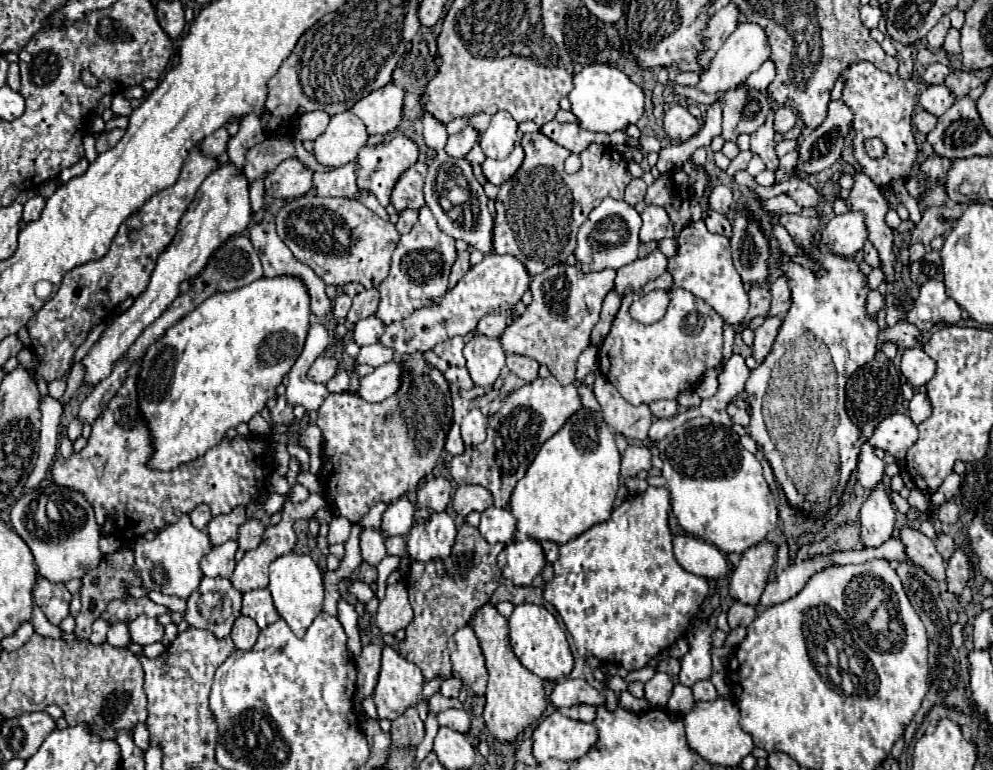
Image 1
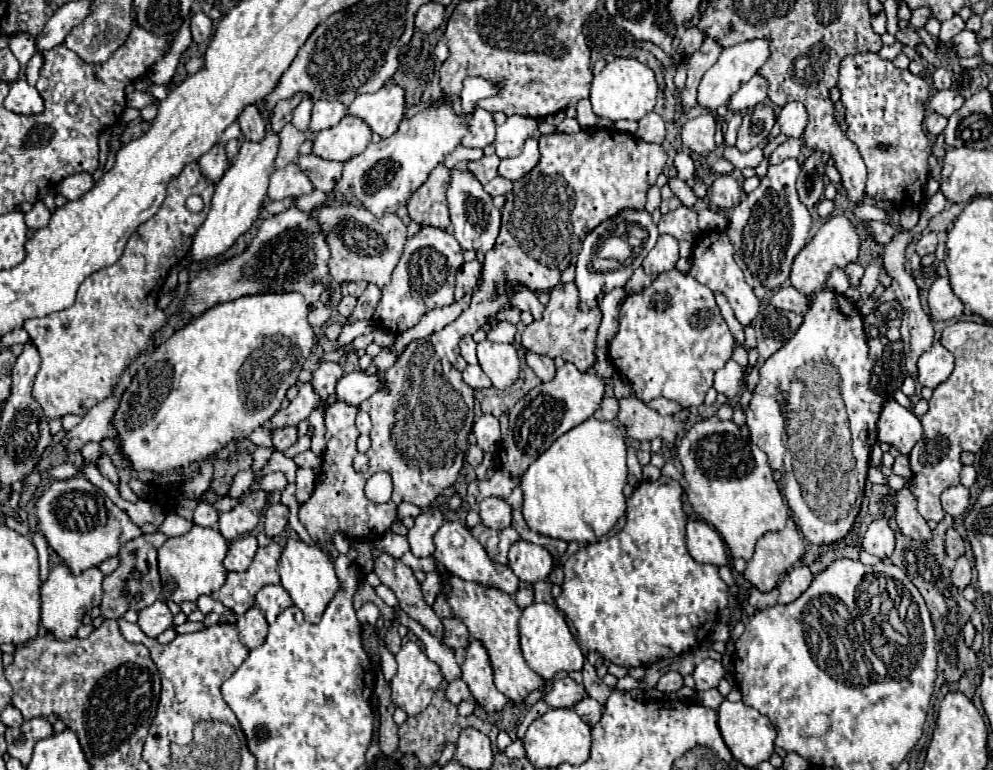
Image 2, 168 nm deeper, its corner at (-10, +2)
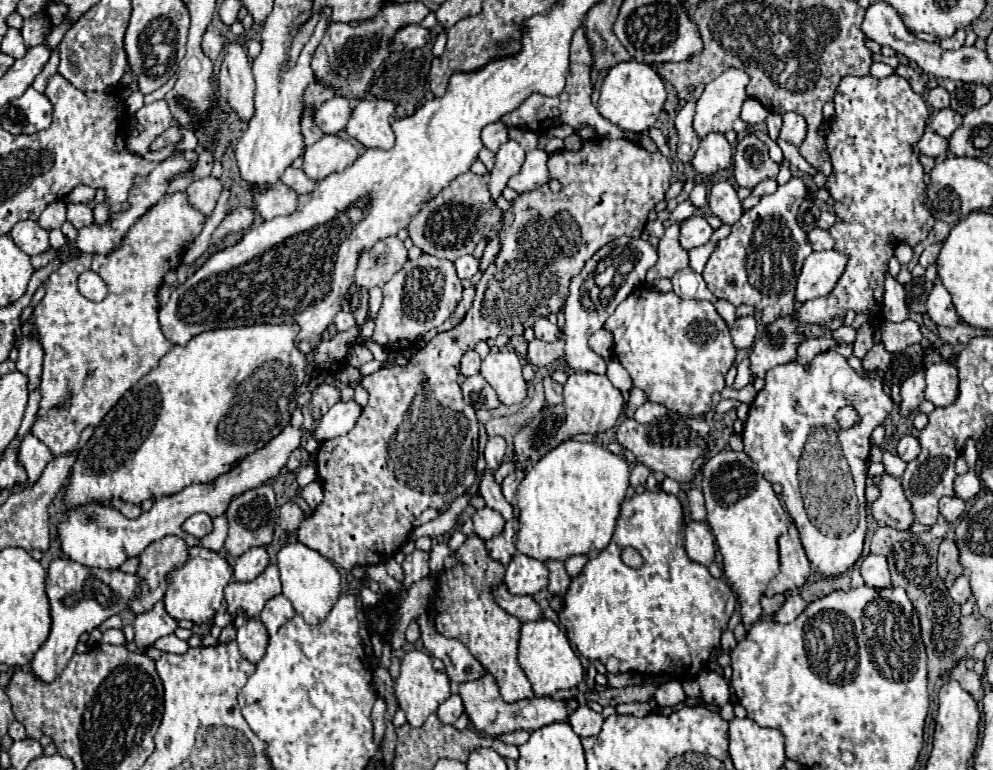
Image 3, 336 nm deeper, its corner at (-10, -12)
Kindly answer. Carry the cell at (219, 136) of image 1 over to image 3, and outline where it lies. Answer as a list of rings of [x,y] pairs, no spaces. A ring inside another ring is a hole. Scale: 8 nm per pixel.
[[[207,176],[207,178],[201,178],[201,180],[195,180],[185,192],[187,192],[187,198],[189,202],[201,210],[205,216],[211,216],[213,208],[215,208],[215,202],[221,194],[221,180],[219,178],[213,178],[213,176]]]

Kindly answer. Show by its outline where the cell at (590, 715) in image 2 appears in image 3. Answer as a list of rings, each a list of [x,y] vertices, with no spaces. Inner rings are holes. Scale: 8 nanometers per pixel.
[[[579,706],[569,714],[567,722],[571,724],[571,728],[577,736],[587,738],[587,736],[597,736],[599,734],[599,730],[603,726],[603,716],[595,710],[591,710],[589,706]]]

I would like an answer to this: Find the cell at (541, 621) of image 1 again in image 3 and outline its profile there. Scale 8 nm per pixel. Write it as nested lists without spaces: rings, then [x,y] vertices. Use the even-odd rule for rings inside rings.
[[[535,620],[525,622],[521,626],[521,640],[519,640],[519,664],[527,674],[535,696],[551,696],[559,690],[577,688],[583,682],[583,666],[573,652],[567,634],[551,620]]]

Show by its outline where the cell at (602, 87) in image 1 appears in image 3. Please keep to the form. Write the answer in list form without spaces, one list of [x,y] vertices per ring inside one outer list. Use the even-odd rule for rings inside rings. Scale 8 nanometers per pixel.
[[[635,60],[619,62],[617,66],[609,70],[609,74],[603,80],[597,110],[603,118],[607,118],[611,124],[619,126],[621,130],[645,132],[659,118],[665,98],[667,98],[667,92],[665,92],[663,80],[651,66],[635,62]]]

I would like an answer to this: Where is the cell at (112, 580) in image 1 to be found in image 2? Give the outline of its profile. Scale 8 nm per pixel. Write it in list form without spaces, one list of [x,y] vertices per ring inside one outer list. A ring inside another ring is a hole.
[[[153,532],[153,534],[141,534],[139,538],[123,544],[123,550],[119,552],[121,564],[119,568],[109,574],[103,580],[103,602],[101,602],[101,612],[103,618],[121,618],[127,610],[141,610],[149,604],[153,604],[161,596],[161,580],[157,572],[157,548],[163,546],[167,536],[163,532]]]

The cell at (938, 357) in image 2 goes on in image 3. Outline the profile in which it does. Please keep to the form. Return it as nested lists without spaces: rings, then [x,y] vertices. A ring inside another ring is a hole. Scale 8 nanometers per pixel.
[[[949,362],[927,366],[925,398],[935,406],[949,406],[957,398],[957,368]]]

